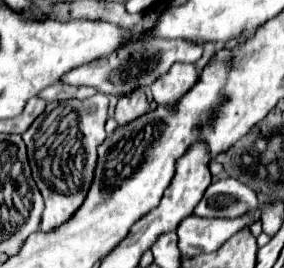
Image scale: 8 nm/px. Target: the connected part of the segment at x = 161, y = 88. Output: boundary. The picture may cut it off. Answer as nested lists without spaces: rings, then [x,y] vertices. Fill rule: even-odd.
[[[176,62],[166,74],[162,74],[152,82],[150,90],[158,104],[166,104],[186,94],[186,90],[190,90],[190,86],[194,86],[196,80],[198,80],[198,70],[194,64]]]

